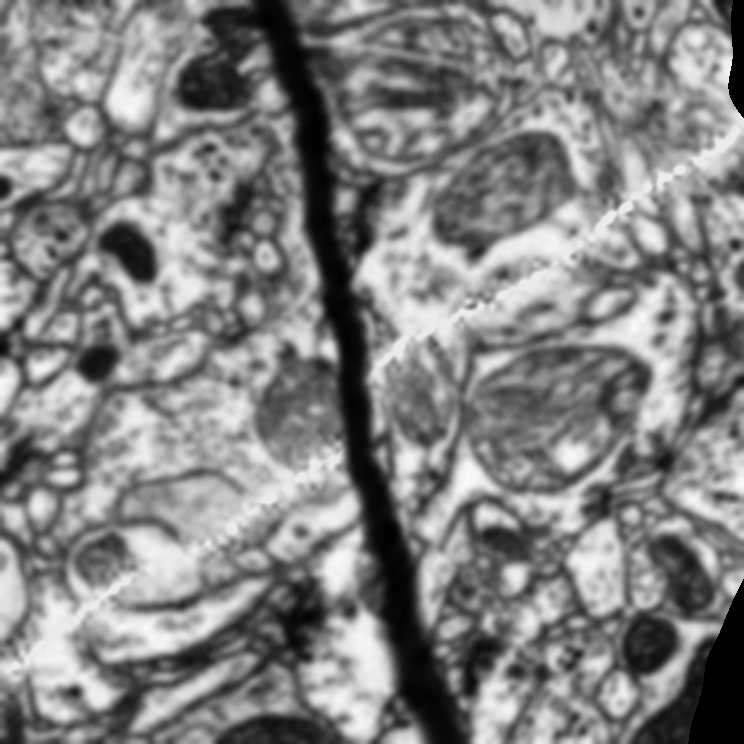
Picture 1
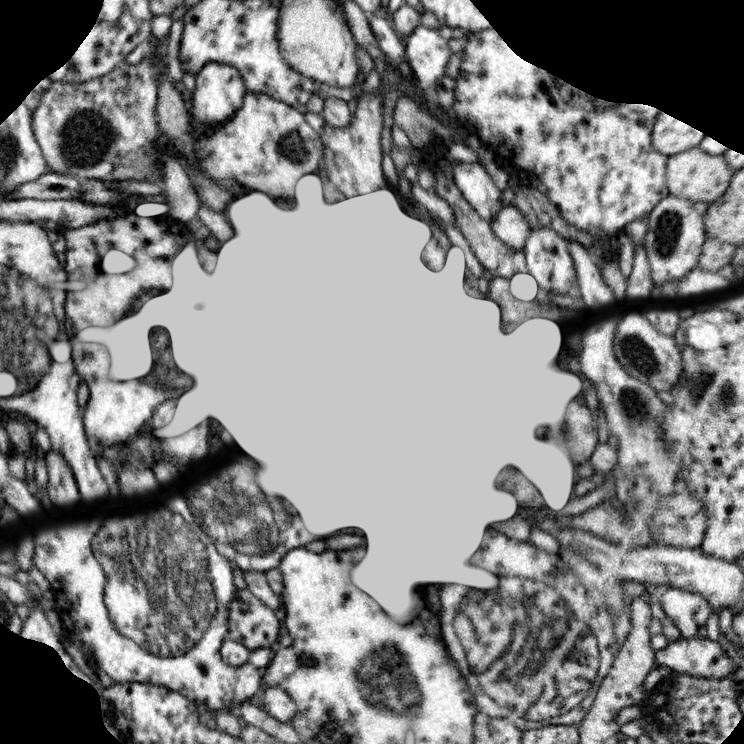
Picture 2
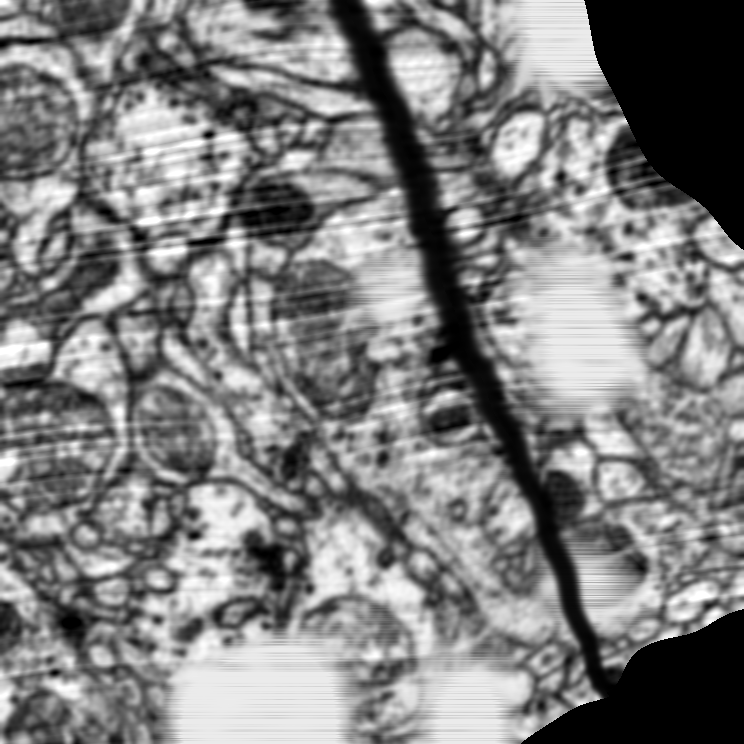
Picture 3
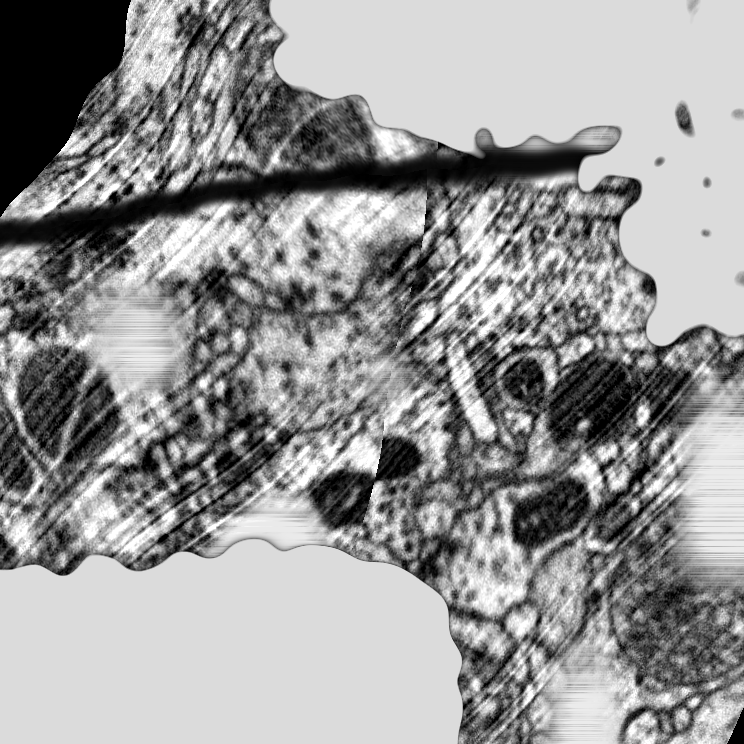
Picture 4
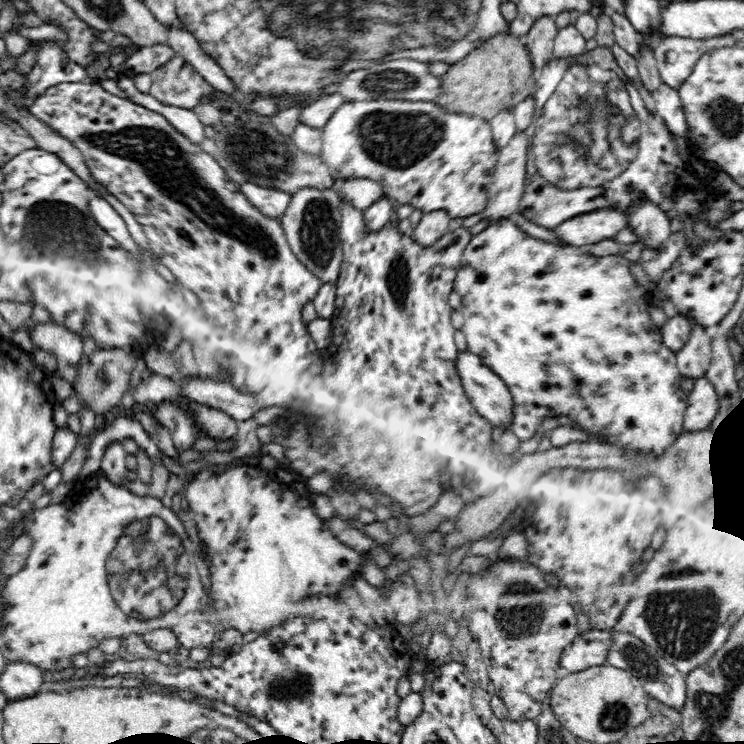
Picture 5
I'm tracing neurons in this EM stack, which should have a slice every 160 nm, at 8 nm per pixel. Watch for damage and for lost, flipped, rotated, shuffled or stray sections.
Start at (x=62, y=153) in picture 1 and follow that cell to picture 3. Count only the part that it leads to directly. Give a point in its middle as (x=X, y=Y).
(x=705, y=354)

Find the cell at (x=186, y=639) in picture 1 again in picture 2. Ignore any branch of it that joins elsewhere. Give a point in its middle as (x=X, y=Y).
(x=219, y=89)

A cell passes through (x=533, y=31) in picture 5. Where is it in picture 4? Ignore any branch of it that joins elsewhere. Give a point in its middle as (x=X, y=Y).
(x=550, y=676)

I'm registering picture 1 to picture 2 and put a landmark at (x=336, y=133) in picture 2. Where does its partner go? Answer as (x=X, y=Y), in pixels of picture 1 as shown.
(x=59, y=523)

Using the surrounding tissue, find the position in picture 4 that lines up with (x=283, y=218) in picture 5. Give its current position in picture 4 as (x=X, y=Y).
(x=549, y=363)

